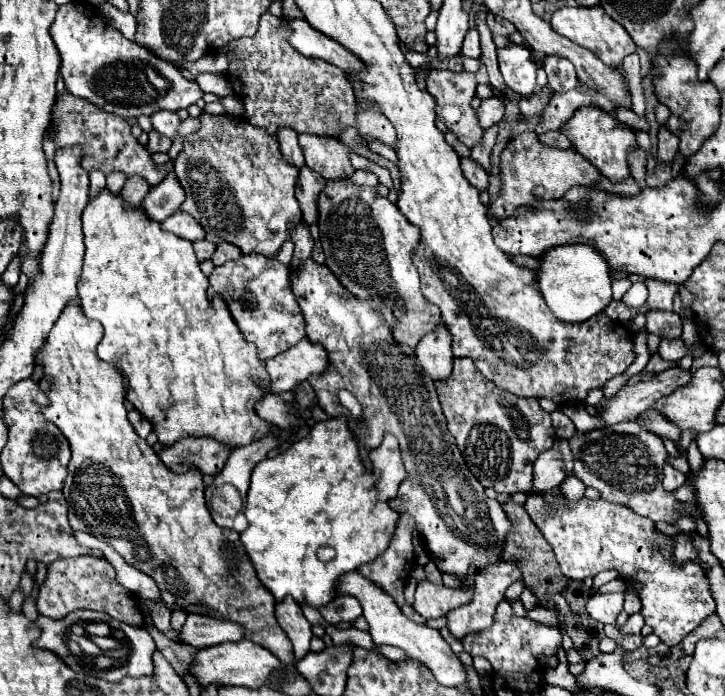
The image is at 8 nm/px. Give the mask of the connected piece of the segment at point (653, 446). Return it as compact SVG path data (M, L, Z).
M620 422L588 434L576 432L568 442L574 454L574 476L578 476L586 486L596 488L604 500L624 504L654 522L676 524L684 516L676 510L678 500L672 492L664 492L662 488L662 464L668 454L656 434L640 428L636 422Z

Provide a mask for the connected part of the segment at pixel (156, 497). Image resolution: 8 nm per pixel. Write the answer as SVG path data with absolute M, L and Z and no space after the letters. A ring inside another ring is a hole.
M72 300L66 304L46 342L36 352L36 366L42 370L42 378L50 384L46 392L50 406L44 406L42 412L60 428L72 448L72 460L68 466L70 474L64 480L62 490L70 506L68 520L72 530L88 532L112 544L130 566L152 576L170 610L186 610L190 614L208 614L238 622L246 628L248 640L268 648L284 664L294 664L292 644L274 614L276 600L256 578L256 570L240 544L240 534L214 524L204 500L200 470L190 468L186 474L174 474L166 464L162 464L156 450L136 434L126 416L126 394L120 372L96 356L100 340L100 322L88 320L80 310L78 300Z

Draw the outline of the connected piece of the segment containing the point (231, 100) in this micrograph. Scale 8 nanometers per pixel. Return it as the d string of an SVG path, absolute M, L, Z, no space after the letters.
M224 96L224 98L220 98L220 104L226 108L226 114L232 114L232 116L244 116L242 100L238 100L236 96Z

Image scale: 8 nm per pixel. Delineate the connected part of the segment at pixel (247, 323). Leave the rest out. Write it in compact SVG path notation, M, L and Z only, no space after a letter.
M242 254L238 260L230 260L222 266L216 266L210 274L210 286L208 286L208 296L212 296L212 294L220 294L224 298L234 322L238 324L244 338L248 342L256 344L260 358L276 356L278 352L284 352L286 348L294 346L306 334L304 316L302 316L300 306L290 288L290 268L274 258L266 258L262 254Z

